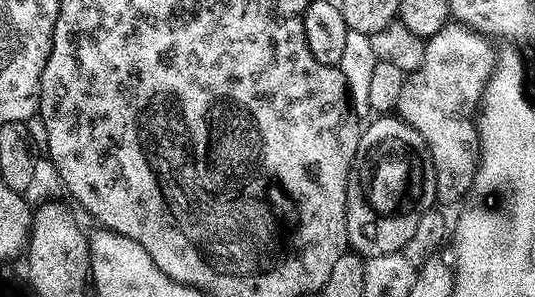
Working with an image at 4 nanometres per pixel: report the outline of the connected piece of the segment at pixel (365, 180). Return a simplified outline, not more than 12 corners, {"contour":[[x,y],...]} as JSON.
{"contour":[[399,116],[361,132],[347,236],[404,251],[439,198],[423,136]]}

